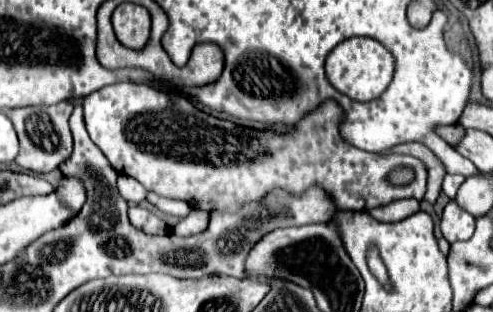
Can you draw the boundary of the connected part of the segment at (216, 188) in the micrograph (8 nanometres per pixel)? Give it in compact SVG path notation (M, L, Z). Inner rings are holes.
M115 83L107 85L83 99L85 125L91 141L103 151L113 169L121 175L133 175L147 191L153 191L161 197L181 199L189 203L193 209L201 211L227 211L237 213L243 205L251 201L261 201L273 189L283 189L293 195L303 195L309 187L323 187L333 205L339 211L369 211L373 207L387 205L395 199L415 197L423 199L427 185L427 167L421 159L413 155L373 155L353 145L347 145L343 137L339 137L339 125L343 123L343 109L339 109L337 101L327 99L315 113L307 113L299 125L293 127L291 133L275 133L275 131L257 131L249 127L241 127L237 123L217 119L199 111L185 99L179 91L165 91L159 87L143 85L143 83ZM399 165L407 165L415 169L415 181L405 185L403 189L387 183L387 173Z

